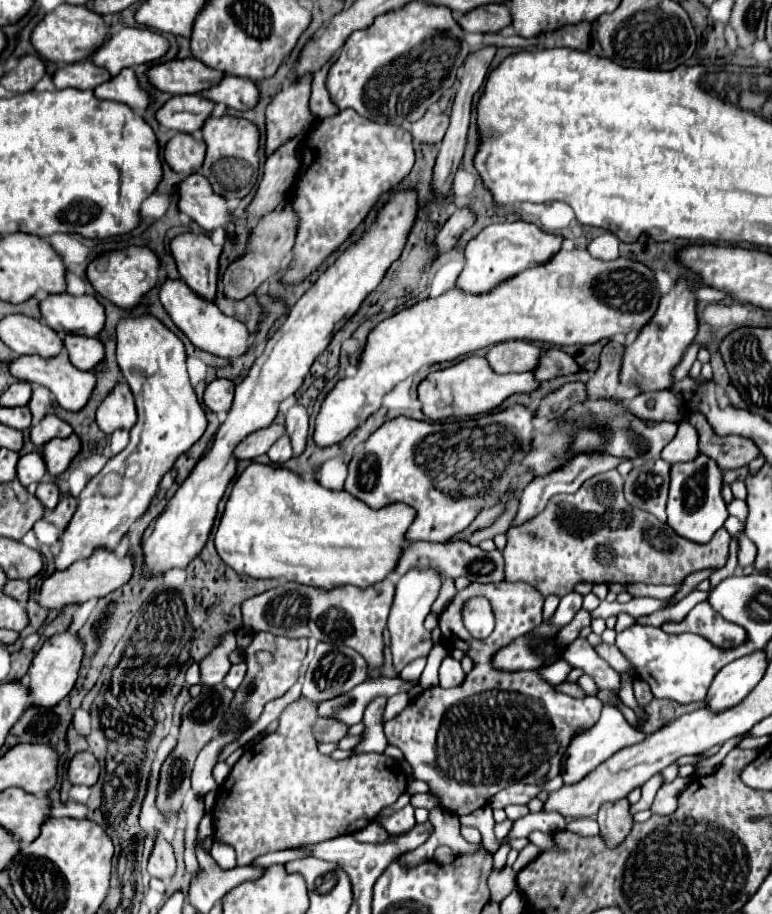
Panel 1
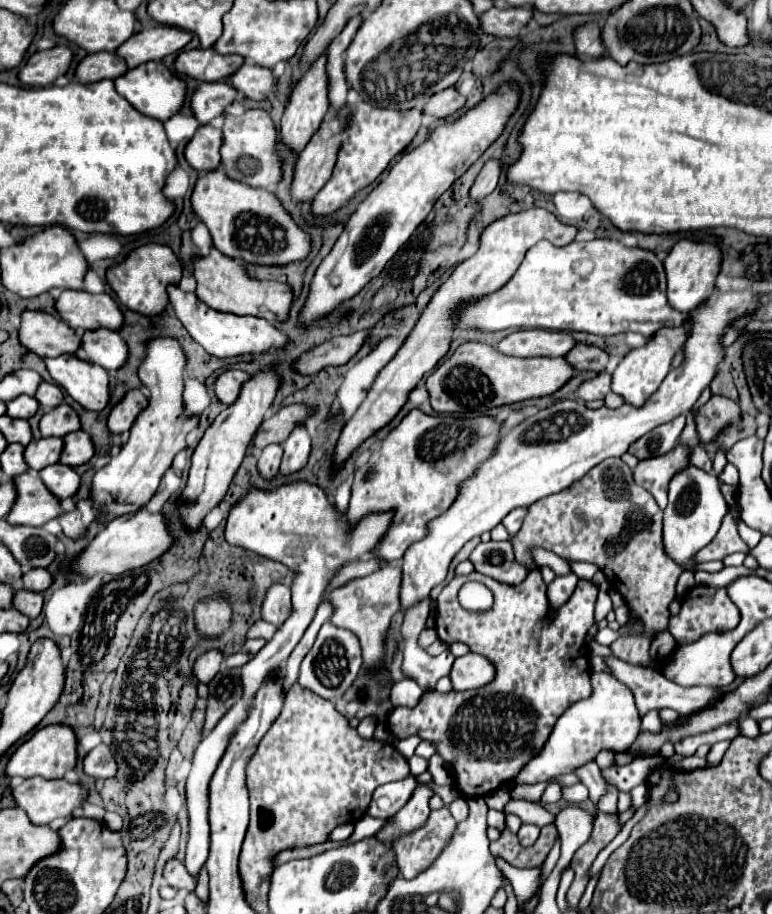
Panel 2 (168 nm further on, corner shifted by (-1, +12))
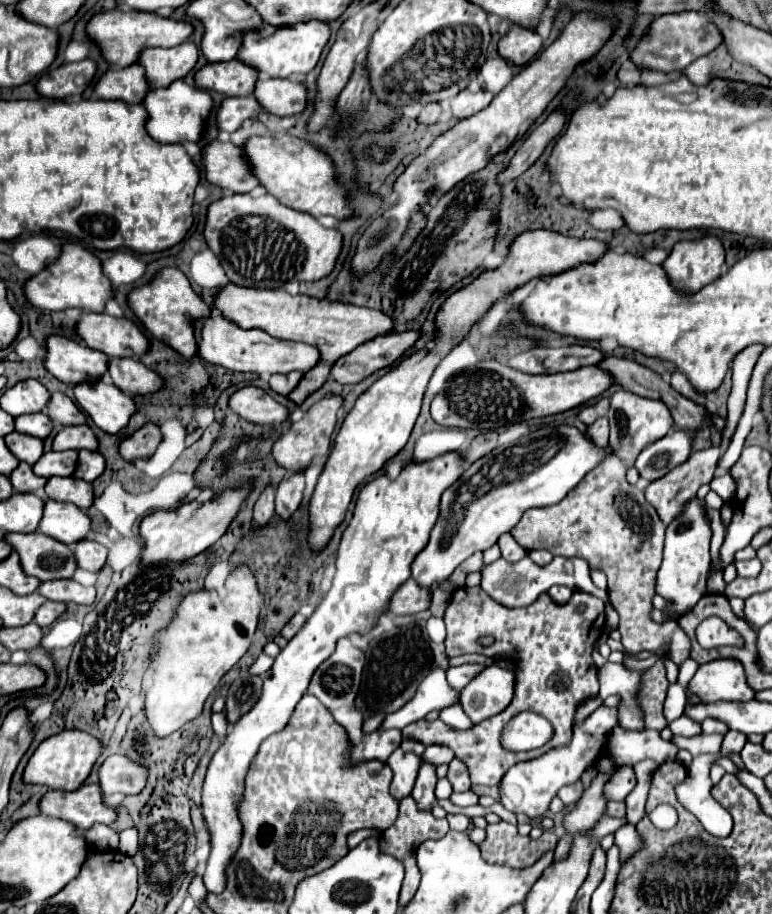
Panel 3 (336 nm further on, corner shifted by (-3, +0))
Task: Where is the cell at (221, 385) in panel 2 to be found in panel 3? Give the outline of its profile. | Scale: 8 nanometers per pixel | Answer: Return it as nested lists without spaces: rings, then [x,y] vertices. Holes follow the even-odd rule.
[[[243,386],[229,398],[229,408],[253,424],[279,424],[289,410],[257,386]]]

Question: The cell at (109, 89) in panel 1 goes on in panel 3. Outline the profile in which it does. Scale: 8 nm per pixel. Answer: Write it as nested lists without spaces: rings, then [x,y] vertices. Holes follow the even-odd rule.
[[[183,80],[171,82],[169,88],[157,88],[149,90],[147,96],[143,98],[141,106],[147,110],[147,122],[145,128],[151,138],[155,138],[161,144],[175,144],[179,140],[189,140],[189,142],[199,142],[201,130],[205,124],[205,118],[211,112],[213,100],[207,92],[193,88],[185,84]]]

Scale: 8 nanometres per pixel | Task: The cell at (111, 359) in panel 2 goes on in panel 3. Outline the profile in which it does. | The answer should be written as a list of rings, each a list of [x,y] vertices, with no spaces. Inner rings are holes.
[[[109,358],[107,372],[125,394],[149,394],[161,386],[161,378],[133,358]]]

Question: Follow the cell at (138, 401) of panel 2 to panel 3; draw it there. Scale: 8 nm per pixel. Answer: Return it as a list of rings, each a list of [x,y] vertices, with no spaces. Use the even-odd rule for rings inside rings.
[[[147,422],[139,430],[135,430],[131,436],[121,440],[119,452],[125,460],[133,458],[149,458],[153,456],[157,444],[161,442],[161,430],[159,426],[153,426],[153,422]]]

